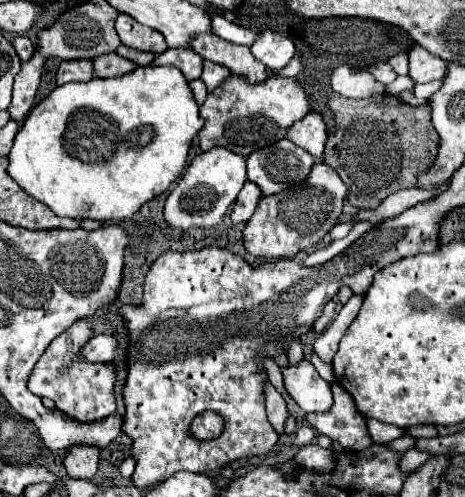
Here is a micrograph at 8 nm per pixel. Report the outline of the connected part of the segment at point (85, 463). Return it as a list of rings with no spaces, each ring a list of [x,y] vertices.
[[[72,446],[64,458],[64,466],[70,478],[90,480],[98,472],[98,448],[96,446]]]

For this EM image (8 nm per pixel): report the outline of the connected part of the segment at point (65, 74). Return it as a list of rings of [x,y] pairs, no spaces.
[[[70,60],[62,62],[56,74],[56,84],[62,86],[66,82],[88,82],[92,80],[92,62],[90,60]]]

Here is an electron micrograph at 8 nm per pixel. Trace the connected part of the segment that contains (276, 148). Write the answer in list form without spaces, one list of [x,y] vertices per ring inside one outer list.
[[[284,138],[268,148],[252,152],[246,162],[248,180],[258,184],[264,196],[270,196],[304,182],[314,164],[314,158]]]

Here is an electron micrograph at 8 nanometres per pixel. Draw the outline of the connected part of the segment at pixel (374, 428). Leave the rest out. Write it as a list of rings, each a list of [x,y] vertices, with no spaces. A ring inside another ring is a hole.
[[[366,418],[366,424],[368,424],[368,432],[372,436],[372,440],[376,444],[386,444],[386,442],[392,442],[396,438],[400,438],[406,430],[398,428],[398,426],[392,426],[392,424],[382,424],[380,420],[370,420]]]

